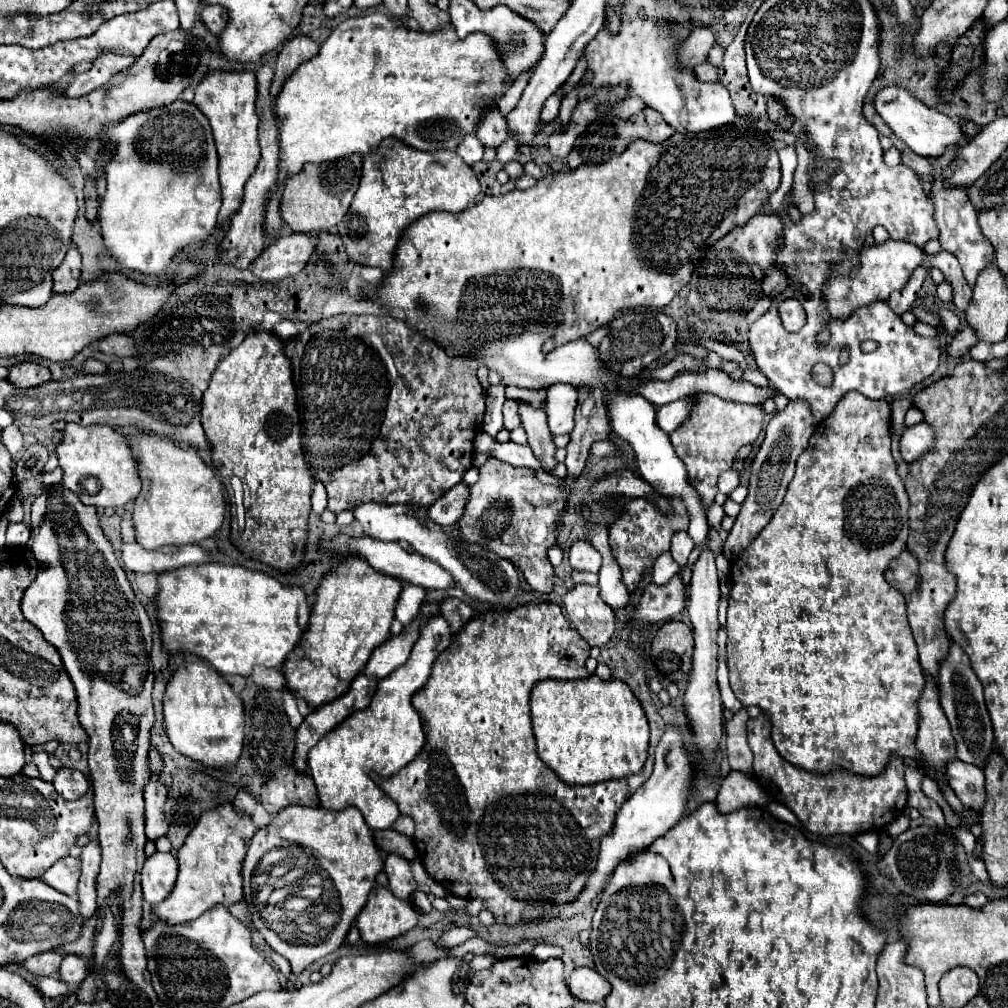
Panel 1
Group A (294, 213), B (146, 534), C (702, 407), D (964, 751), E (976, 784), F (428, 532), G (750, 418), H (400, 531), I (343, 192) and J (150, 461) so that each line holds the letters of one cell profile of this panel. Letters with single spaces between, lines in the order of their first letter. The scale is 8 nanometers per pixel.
A I
B J
C G
D
E
F H

